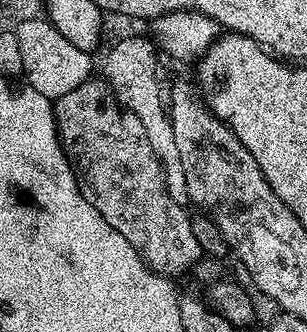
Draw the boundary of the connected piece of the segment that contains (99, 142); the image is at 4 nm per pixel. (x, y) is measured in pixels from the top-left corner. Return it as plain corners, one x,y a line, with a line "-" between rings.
92,78
82,83
69,92
70,98
59,98
54,108
58,118
62,118
62,134
66,134
70,142
75,142
74,156
78,158
83,177
86,178
86,194
90,194
90,198
94,198
94,202
106,210
108,224
112,224
112,228
116,228
116,232
120,232
136,248
151,270
177,278
192,269
204,256
192,231
193,219
191,215
188,216
187,207
169,195
165,168
153,152
144,126
139,124
130,110
118,103
105,81
97,80

